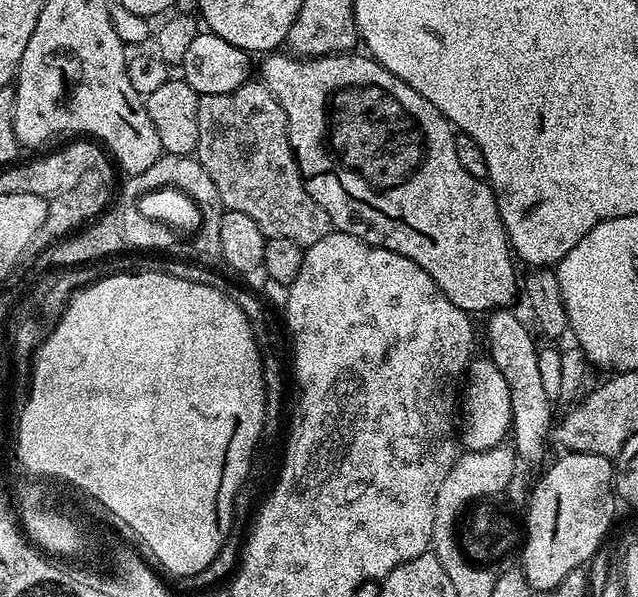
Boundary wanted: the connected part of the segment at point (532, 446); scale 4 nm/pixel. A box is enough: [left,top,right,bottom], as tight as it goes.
[487,310,554,465]

